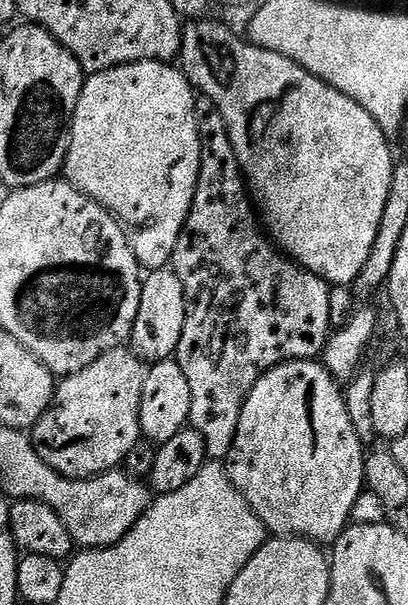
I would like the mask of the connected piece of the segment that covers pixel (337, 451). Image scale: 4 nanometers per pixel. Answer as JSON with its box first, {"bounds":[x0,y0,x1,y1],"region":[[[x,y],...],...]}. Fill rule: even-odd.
{"bounds":[226,359,366,546],"region":[[[315,359],[310,360],[289,360],[286,364],[279,364],[277,368],[272,368],[269,372],[264,372],[262,378],[250,390],[250,394],[244,399],[244,405],[238,418],[236,433],[232,439],[232,445],[226,457],[226,471],[228,481],[240,492],[240,496],[252,507],[252,512],[261,522],[265,529],[276,538],[299,538],[310,540],[320,546],[331,545],[336,541],[341,532],[349,527],[354,502],[365,491],[364,482],[364,458],[366,455],[365,447],[358,439],[352,417],[348,413],[348,406],[345,404],[345,393],[341,385],[332,379],[328,371],[323,368],[321,363]]]}

